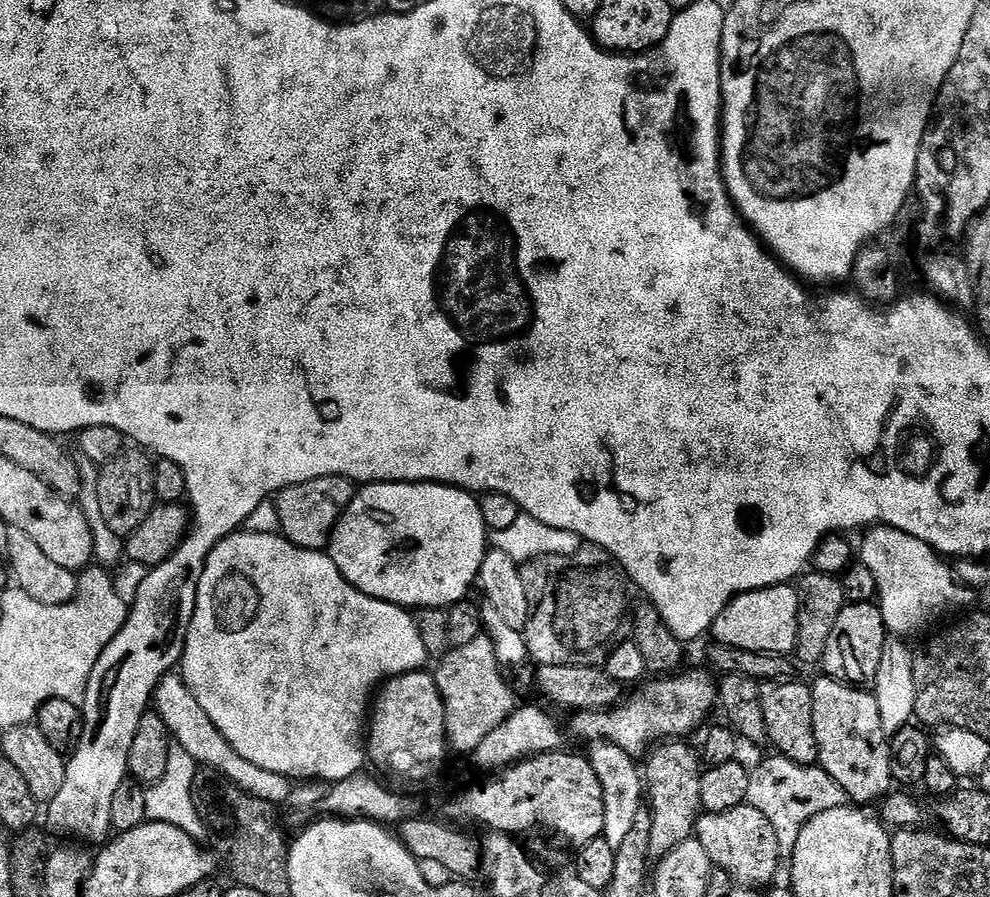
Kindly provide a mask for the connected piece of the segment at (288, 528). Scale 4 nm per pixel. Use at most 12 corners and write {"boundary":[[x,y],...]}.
{"boundary":[[323,476],[274,497],[279,535],[327,549],[356,497],[345,476]]}

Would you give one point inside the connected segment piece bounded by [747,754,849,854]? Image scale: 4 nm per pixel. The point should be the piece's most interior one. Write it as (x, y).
(789, 793)

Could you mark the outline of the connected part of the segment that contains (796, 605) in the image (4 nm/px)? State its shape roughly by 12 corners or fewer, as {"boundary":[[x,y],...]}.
{"boundary":[[741,592],[710,629],[715,643],[787,657],[800,593]]}

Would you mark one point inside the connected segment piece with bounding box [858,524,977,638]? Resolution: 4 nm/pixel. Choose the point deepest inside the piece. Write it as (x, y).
(914, 586)

